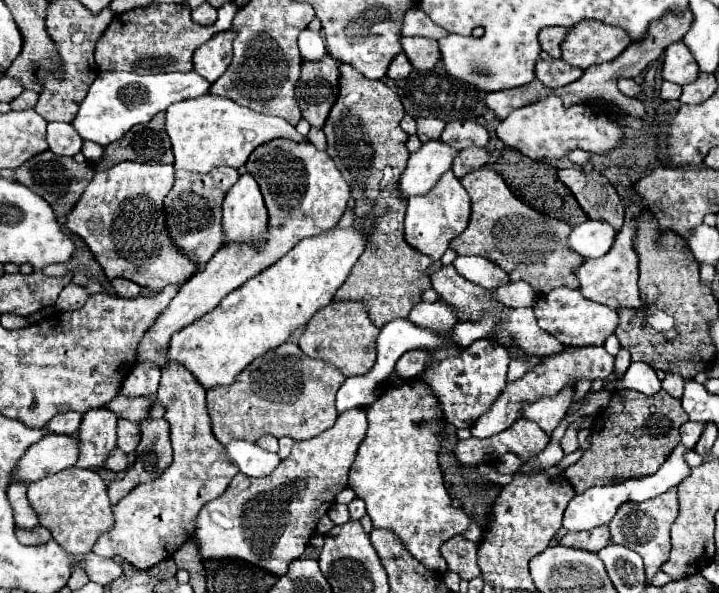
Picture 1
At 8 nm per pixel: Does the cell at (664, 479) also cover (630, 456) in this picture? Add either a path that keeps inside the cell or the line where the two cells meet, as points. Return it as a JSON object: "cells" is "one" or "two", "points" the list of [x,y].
{"cells":"two","points":[[576,494],[585,493],[589,488],[608,486],[630,480],[631,478],[655,474],[665,463],[673,449],[681,443]]}

